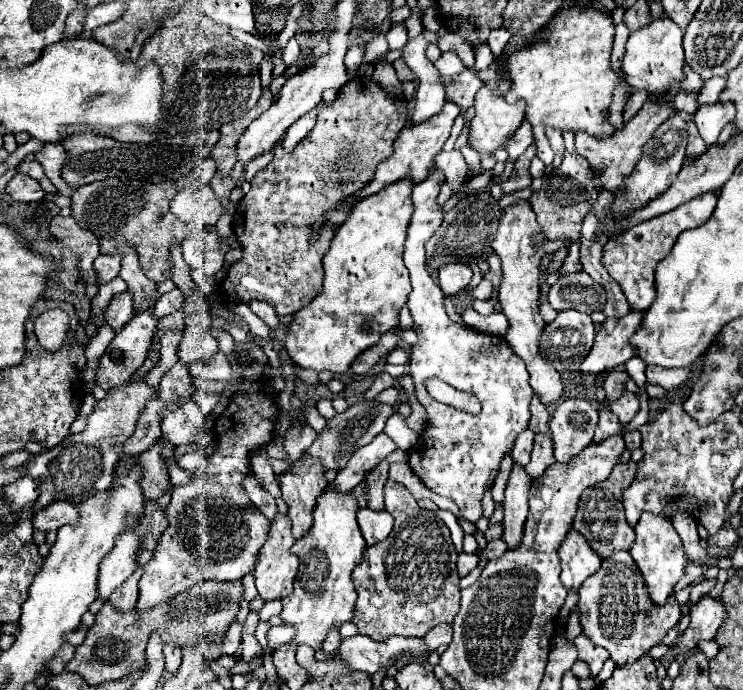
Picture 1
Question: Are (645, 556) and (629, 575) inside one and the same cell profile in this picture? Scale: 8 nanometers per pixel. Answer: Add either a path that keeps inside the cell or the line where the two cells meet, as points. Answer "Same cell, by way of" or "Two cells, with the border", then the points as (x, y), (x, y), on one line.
Two cells, with the border (629, 551), (639, 570), (643, 573), (651, 600), (654, 600), (654, 603), (657, 604)

